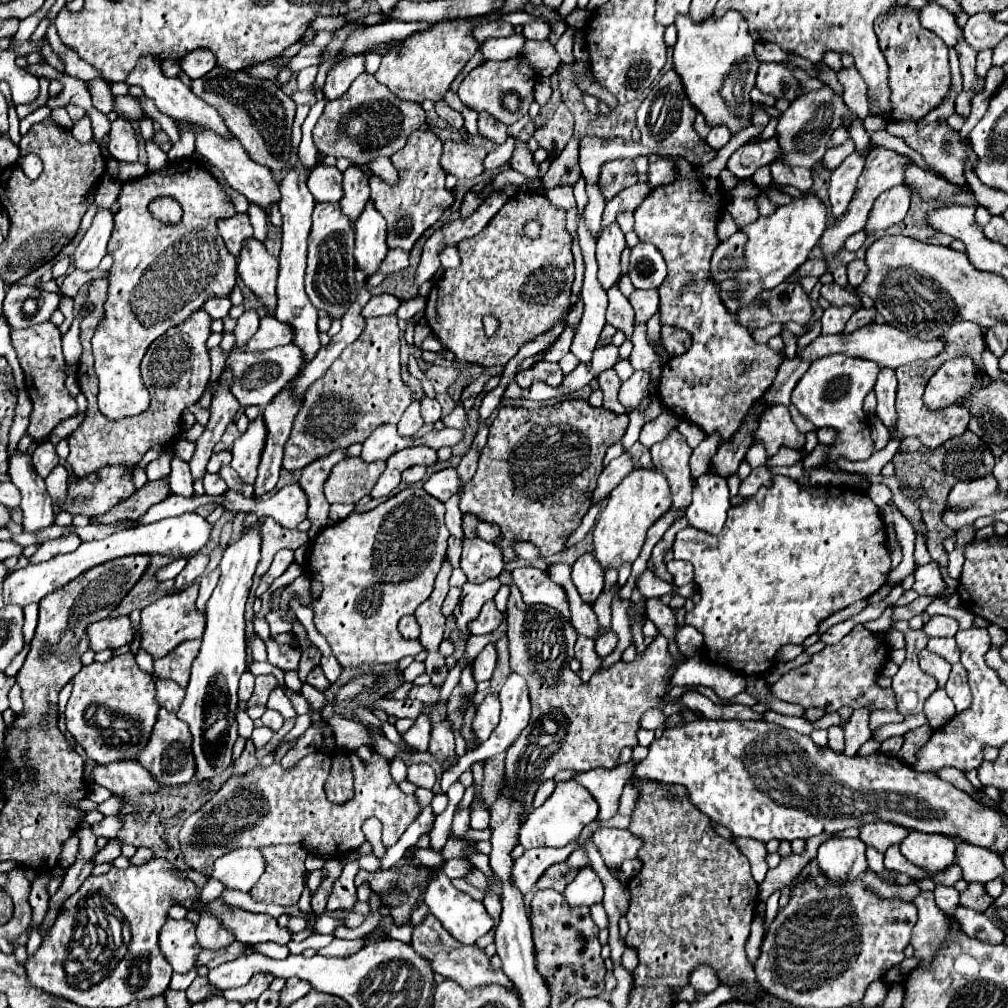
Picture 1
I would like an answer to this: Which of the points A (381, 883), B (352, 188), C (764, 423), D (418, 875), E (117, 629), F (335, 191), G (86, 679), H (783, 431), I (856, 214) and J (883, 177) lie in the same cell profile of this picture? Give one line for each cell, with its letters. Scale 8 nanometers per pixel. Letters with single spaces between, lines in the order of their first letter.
A D
B
C H
E
F
G
I J

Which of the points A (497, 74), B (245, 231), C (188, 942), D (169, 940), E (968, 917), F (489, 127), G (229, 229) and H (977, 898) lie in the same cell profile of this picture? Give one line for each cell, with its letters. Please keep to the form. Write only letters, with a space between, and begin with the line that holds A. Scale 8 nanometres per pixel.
A
B G
C D
E
F
H

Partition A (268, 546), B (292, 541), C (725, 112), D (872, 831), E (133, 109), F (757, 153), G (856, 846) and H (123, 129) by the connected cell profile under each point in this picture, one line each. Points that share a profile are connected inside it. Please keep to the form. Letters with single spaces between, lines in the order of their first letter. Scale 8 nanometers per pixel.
A B
C
D
E
F
G
H

